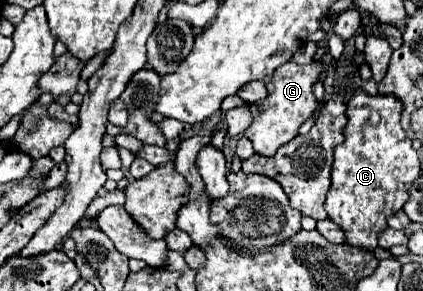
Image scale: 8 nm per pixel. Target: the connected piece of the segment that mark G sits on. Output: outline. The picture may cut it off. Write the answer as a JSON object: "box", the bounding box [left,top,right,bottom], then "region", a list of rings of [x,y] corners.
{"box":[245,60,327,156],"region":[[[291,60],[285,66],[279,66],[275,70],[275,74],[271,76],[271,80],[267,84],[269,96],[257,104],[251,104],[253,122],[245,130],[245,136],[253,142],[253,148],[257,154],[273,156],[279,150],[279,146],[287,144],[289,140],[293,140],[299,134],[299,126],[305,120],[309,120],[319,106],[319,100],[313,94],[313,84],[321,78],[321,74],[325,70],[327,70],[325,62],[319,62],[319,60],[313,60],[305,66]]]}

